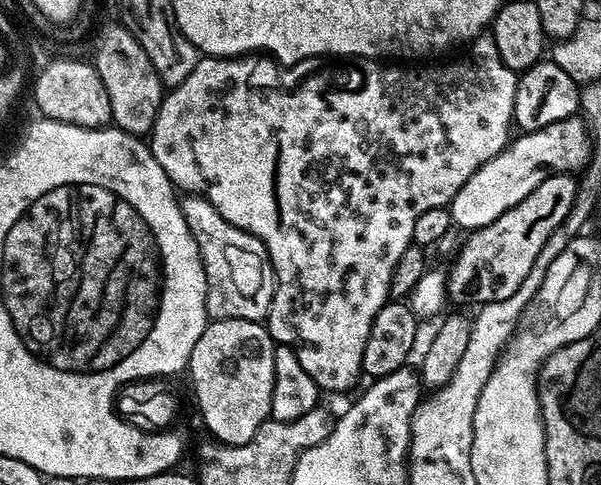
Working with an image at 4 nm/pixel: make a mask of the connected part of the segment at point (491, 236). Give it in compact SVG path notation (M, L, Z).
M551 174L525 200L521 200L521 204L505 212L493 224L468 233L467 243L464 241L454 255L455 267L449 270L450 299L453 302L482 304L513 296L513 292L521 288L521 280L525 280L529 268L533 268L537 250L541 250L541 242L546 242L545 236L549 236L549 230L565 220L565 212L569 212L571 207L569 200L575 199L576 189L577 182L571 174Z

